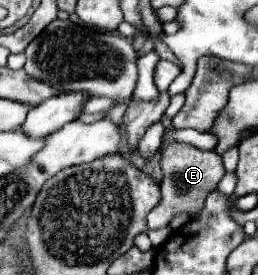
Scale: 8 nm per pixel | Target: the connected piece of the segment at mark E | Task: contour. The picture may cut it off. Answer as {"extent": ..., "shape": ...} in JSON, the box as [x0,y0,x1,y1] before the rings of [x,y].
{"extent":[148,142,224,230],"shape":[[[166,142],[160,146],[160,166],[162,166],[162,184],[160,184],[160,204],[148,214],[148,228],[158,230],[170,226],[172,218],[178,214],[188,214],[194,218],[204,208],[206,196],[216,188],[220,178],[224,176],[222,158],[214,152],[204,152],[186,142]]]}

